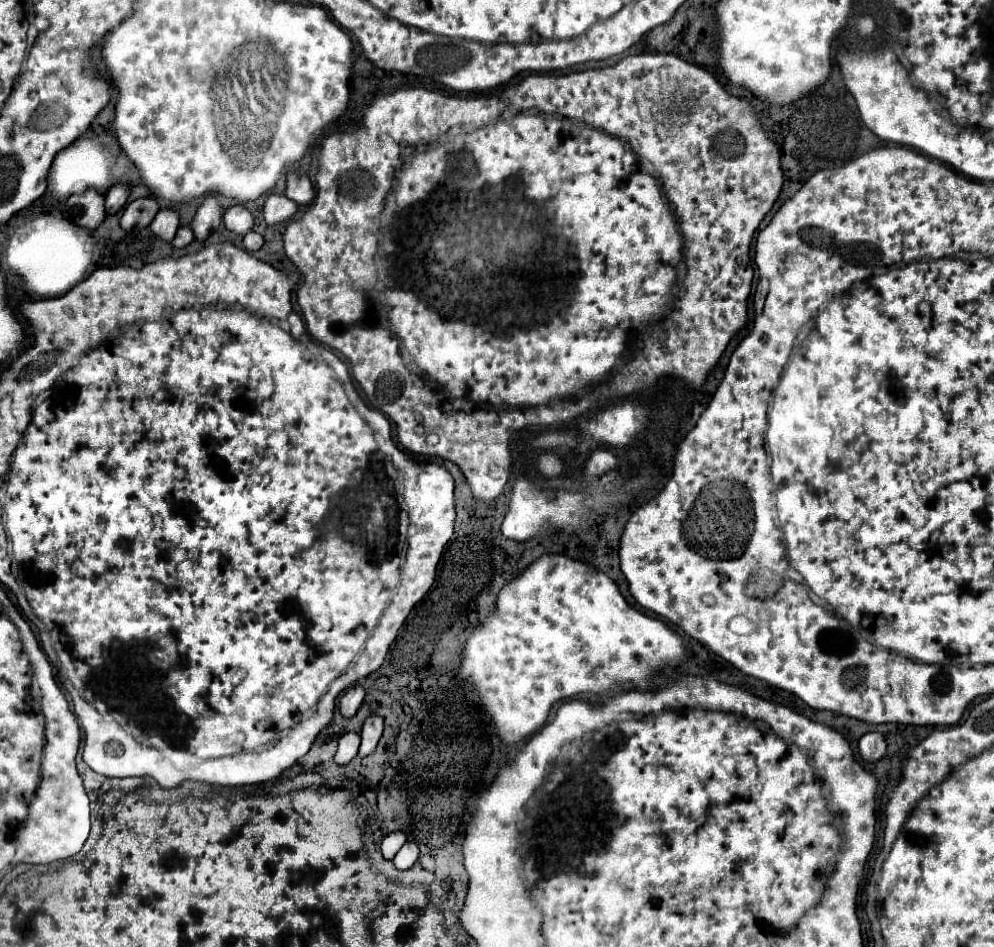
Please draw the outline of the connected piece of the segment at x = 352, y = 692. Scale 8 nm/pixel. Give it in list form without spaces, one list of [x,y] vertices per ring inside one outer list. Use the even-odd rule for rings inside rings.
[[[360,686],[356,688],[350,688],[342,698],[340,698],[340,714],[344,718],[352,718],[356,714],[356,710],[360,708],[364,700],[364,690]]]

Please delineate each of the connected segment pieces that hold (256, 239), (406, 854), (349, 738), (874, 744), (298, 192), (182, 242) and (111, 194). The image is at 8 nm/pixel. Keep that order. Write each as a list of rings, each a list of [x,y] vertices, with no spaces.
[[[248,232],[248,234],[244,236],[244,248],[246,248],[248,252],[260,250],[262,244],[264,244],[264,238],[262,238],[260,234],[256,234],[256,232]]]
[[[406,842],[402,848],[400,848],[400,852],[394,856],[394,866],[398,868],[398,870],[408,870],[408,868],[412,868],[414,866],[414,862],[418,860],[418,856],[420,856],[420,852],[418,852],[418,844],[416,842]]]
[[[356,732],[344,734],[344,736],[340,738],[340,742],[338,742],[338,752],[336,752],[336,756],[334,756],[334,762],[340,764],[340,766],[348,764],[348,762],[356,756],[358,746],[360,746],[360,736],[358,736]]]
[[[868,732],[860,738],[858,750],[866,762],[876,762],[886,754],[886,740],[880,732]]]
[[[290,172],[286,196],[300,206],[310,204],[312,198],[314,198],[314,188],[312,188],[312,182],[308,180],[308,176],[302,174],[302,172]]]
[[[182,226],[182,228],[178,228],[178,232],[176,232],[176,238],[174,238],[172,246],[174,246],[174,248],[186,248],[186,246],[188,246],[192,240],[194,240],[194,234],[192,234],[192,230],[190,230],[188,226]]]
[[[124,184],[112,186],[106,194],[106,212],[116,214],[120,208],[124,208],[126,200],[128,200],[128,186],[124,186]]]

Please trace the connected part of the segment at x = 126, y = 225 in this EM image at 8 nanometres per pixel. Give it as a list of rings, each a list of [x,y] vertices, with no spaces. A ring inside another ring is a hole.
[[[138,198],[124,208],[124,214],[120,218],[120,226],[124,230],[146,228],[154,220],[158,210],[160,210],[160,206],[154,198]]]

